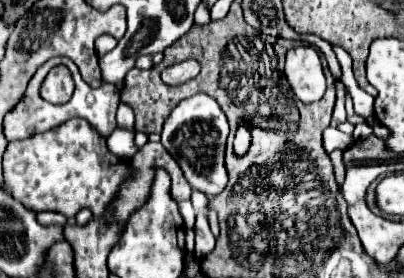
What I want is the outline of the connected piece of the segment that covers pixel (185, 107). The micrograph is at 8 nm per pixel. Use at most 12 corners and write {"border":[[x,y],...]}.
{"border":[[208,94],[182,100],[162,146],[188,184],[226,186],[228,120]]}

